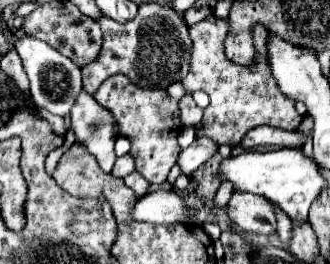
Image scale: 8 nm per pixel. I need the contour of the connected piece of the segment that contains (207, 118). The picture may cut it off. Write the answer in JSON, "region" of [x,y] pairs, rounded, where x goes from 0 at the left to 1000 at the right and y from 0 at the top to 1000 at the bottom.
{"region":[[[630,61],[624,76],[588,91],[576,106],[582,201],[576,273],[552,303],[570,348],[618,341],[636,364],[636,394],[618,409],[618,439],[606,477],[594,477],[594,515],[624,515],[648,530],[648,545],[721,553],[739,508],[776,477],[812,470],[855,492],[897,492],[915,462],[915,439],[897,424],[891,386],[842,341],[842,318],[812,250],[812,121],[788,91],[770,98],[770,159],[782,189],[782,220],[770,250],[721,250],[679,212],[679,144],[691,129],[691,76],[661,76]]]}

